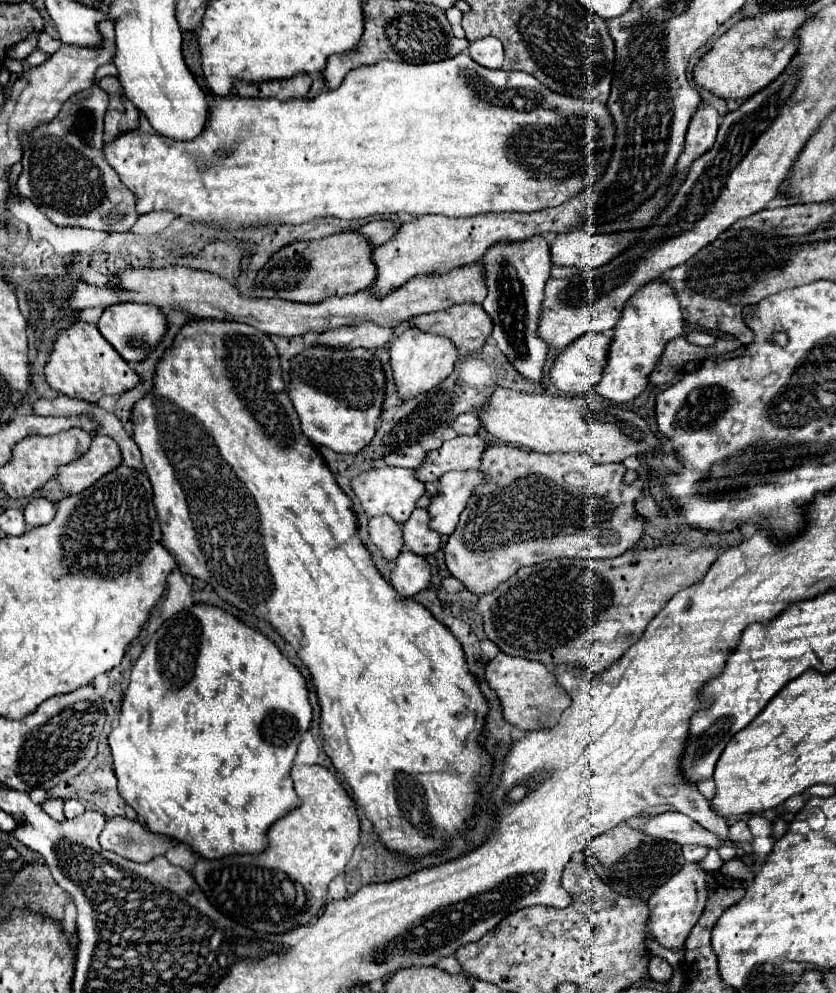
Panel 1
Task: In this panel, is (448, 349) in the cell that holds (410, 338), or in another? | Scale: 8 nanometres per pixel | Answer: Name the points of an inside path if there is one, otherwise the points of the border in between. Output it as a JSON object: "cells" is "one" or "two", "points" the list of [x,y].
{"cells":"one","points":[[417,350]]}

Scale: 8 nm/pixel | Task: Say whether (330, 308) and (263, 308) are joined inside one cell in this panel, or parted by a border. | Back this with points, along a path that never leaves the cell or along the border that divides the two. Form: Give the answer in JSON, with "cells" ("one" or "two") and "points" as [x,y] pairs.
{"cells":"one","points":[[297,311]]}

